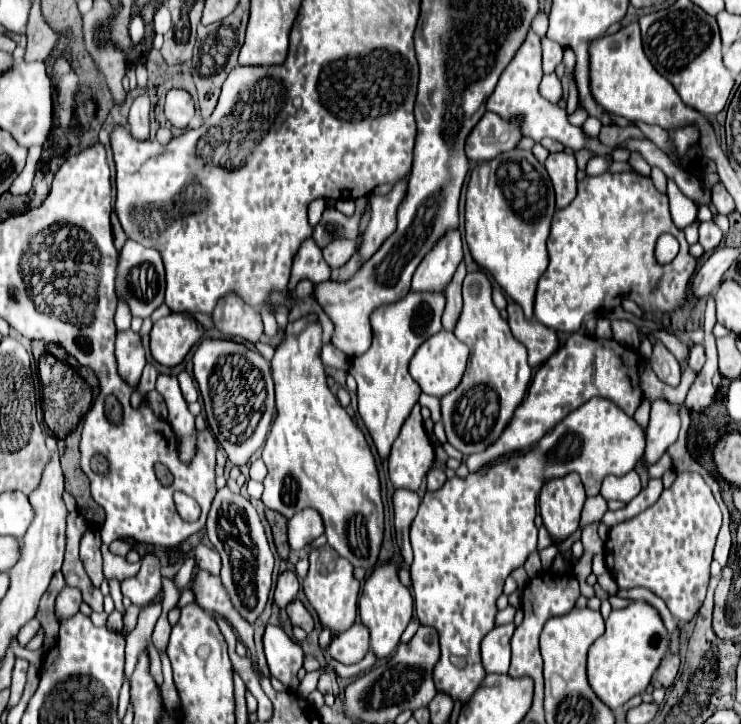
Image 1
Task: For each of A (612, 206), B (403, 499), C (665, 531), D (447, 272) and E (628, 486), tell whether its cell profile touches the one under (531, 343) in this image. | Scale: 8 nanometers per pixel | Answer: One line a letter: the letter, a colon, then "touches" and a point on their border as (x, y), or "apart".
A: touches (545, 325)
B: apart
C: apart
D: apart
E: apart

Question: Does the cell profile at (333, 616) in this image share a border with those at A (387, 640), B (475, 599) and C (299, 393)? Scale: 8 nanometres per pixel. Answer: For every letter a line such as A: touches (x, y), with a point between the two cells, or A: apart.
A: touches (357, 599)
B: apart
C: touches (346, 560)

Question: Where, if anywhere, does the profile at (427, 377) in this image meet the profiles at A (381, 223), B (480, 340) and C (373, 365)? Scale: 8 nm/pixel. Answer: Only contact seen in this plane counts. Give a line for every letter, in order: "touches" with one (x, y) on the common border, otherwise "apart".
A: apart
B: touches (465, 366)
C: touches (413, 355)

